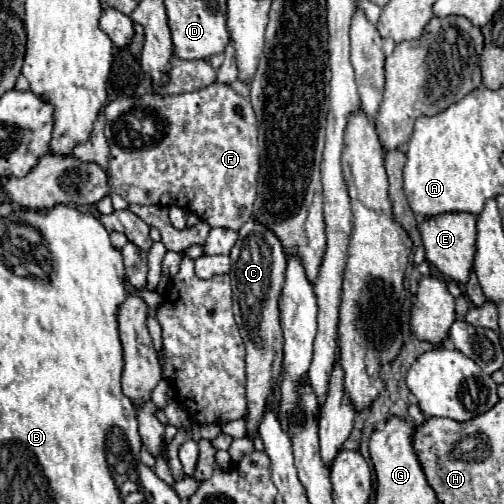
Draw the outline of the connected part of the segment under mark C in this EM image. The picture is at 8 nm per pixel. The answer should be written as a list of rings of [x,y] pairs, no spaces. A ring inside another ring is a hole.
[[[248,220],[240,232],[238,240],[230,252],[232,258],[232,290],[234,298],[240,306],[238,328],[244,338],[246,346],[246,438],[254,440],[258,434],[258,424],[262,422],[266,404],[270,402],[274,388],[280,376],[282,364],[282,328],[280,328],[280,310],[278,300],[284,286],[284,270],[286,270],[286,256],[284,248],[280,248],[280,240],[268,232],[268,228],[260,226],[256,220]]]

